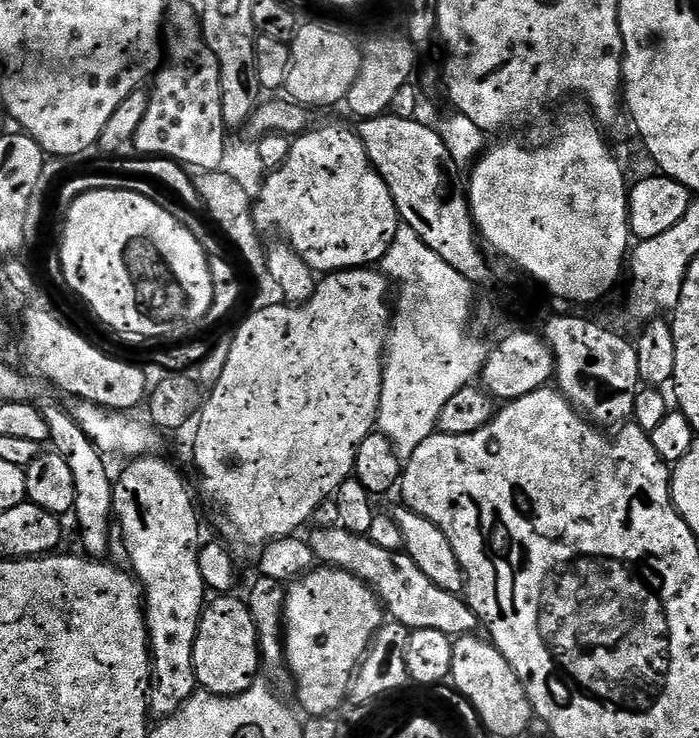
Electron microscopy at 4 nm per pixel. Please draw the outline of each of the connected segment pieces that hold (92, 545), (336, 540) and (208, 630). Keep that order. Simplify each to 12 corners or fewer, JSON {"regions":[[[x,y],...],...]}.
{"regions":[[[54,394],[35,406],[75,482],[83,553],[110,548],[113,479],[105,457]],[[339,526],[315,527],[317,561],[371,585],[411,631],[471,635],[465,599],[407,553]],[[217,595],[200,617],[194,674],[205,692],[257,683],[260,635],[247,603]]]}

